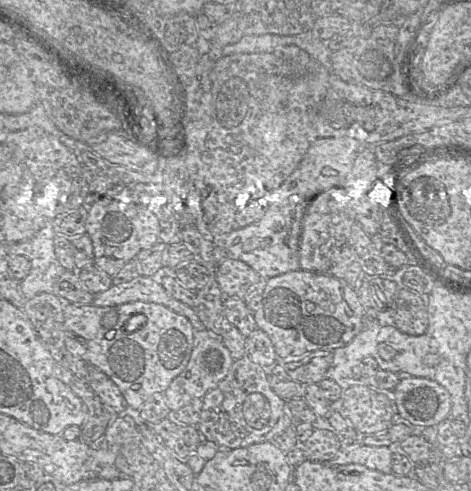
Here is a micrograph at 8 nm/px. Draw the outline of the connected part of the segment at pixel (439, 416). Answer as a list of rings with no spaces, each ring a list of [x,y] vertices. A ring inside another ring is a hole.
[[[402,376],[392,391],[398,419],[415,426],[438,425],[451,411],[451,397],[437,382],[423,378]]]

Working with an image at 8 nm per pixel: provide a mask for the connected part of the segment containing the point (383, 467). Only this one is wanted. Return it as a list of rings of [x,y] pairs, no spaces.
[[[345,442],[343,448],[334,458],[324,463],[334,463],[336,465],[359,464],[372,470],[390,474],[393,473],[391,468],[391,455],[393,451],[394,449],[387,446],[367,446],[361,443]]]

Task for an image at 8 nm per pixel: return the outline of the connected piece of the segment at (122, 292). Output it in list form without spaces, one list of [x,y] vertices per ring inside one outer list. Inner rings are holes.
[[[140,275],[129,282],[113,284],[108,290],[95,295],[92,305],[99,307],[115,307],[131,302],[161,304],[185,316],[196,331],[205,330],[195,309],[168,295],[160,284],[159,278]]]

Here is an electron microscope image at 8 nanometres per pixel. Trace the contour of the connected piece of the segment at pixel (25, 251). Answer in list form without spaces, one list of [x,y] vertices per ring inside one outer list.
[[[50,221],[32,238],[7,244],[10,256],[25,256],[31,262],[29,275],[20,281],[21,291],[27,300],[41,293],[54,293],[57,279],[67,271],[55,254],[55,237]]]

